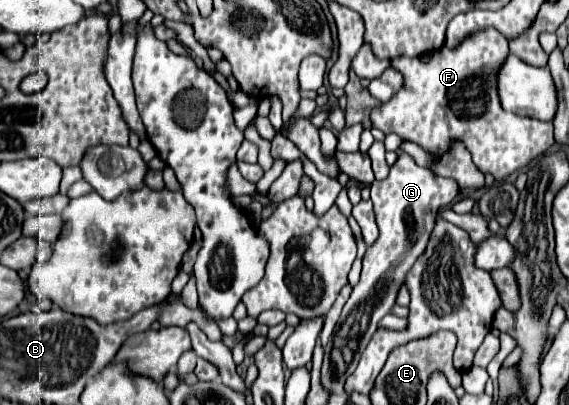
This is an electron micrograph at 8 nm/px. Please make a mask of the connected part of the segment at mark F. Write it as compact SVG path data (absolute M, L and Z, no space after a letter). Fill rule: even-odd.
M481 29L465 37L455 49L447 49L445 45L433 53L429 63L411 57L395 57L391 67L403 75L403 87L399 89L397 97L391 97L387 103L371 109L371 125L381 129L383 133L397 133L405 141L413 141L423 149L439 155L447 149L449 141L461 139L465 147L473 155L473 163L483 173L493 173L497 181L505 179L513 171L531 163L537 155L547 151L553 139L553 123L543 123L529 117L519 117L515 113L507 113L499 105L499 97L495 93L495 77L499 65L509 55L509 43L503 33L497 29Z

